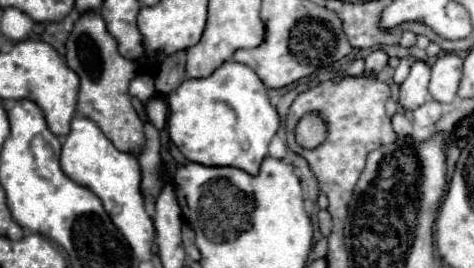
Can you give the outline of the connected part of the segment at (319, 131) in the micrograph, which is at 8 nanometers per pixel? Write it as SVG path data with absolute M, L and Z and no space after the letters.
M306 115L296 127L296 141L302 147L316 147L324 141L324 121L318 115Z

